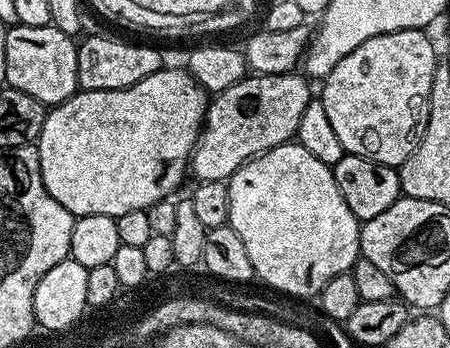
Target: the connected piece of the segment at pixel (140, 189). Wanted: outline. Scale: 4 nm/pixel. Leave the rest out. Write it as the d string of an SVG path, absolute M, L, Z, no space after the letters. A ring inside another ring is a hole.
M161 68L158 72L154 72L150 76L146 76L146 80L138 80L138 84L134 84L130 88L122 88L121 90L80 90L67 98L61 106L53 106L44 115L44 123L42 124L42 132L38 139L38 149L40 151L40 171L42 172L42 184L46 184L46 192L50 192L50 196L54 196L54 200L58 200L58 204L62 204L62 208L66 208L74 216L90 216L91 214L101 214L102 216L110 216L117 218L122 216L122 212L134 212L135 210L147 210L149 206L158 204L164 199L171 199L175 190L179 188L180 181L183 180L184 174L186 178L186 171L190 166L190 159L192 156L192 149L196 146L196 138L200 135L200 128L204 124L204 113L208 110L208 103L210 101L209 95L193 80L191 74L187 69L180 68L180 70L168 70L168 68Z

